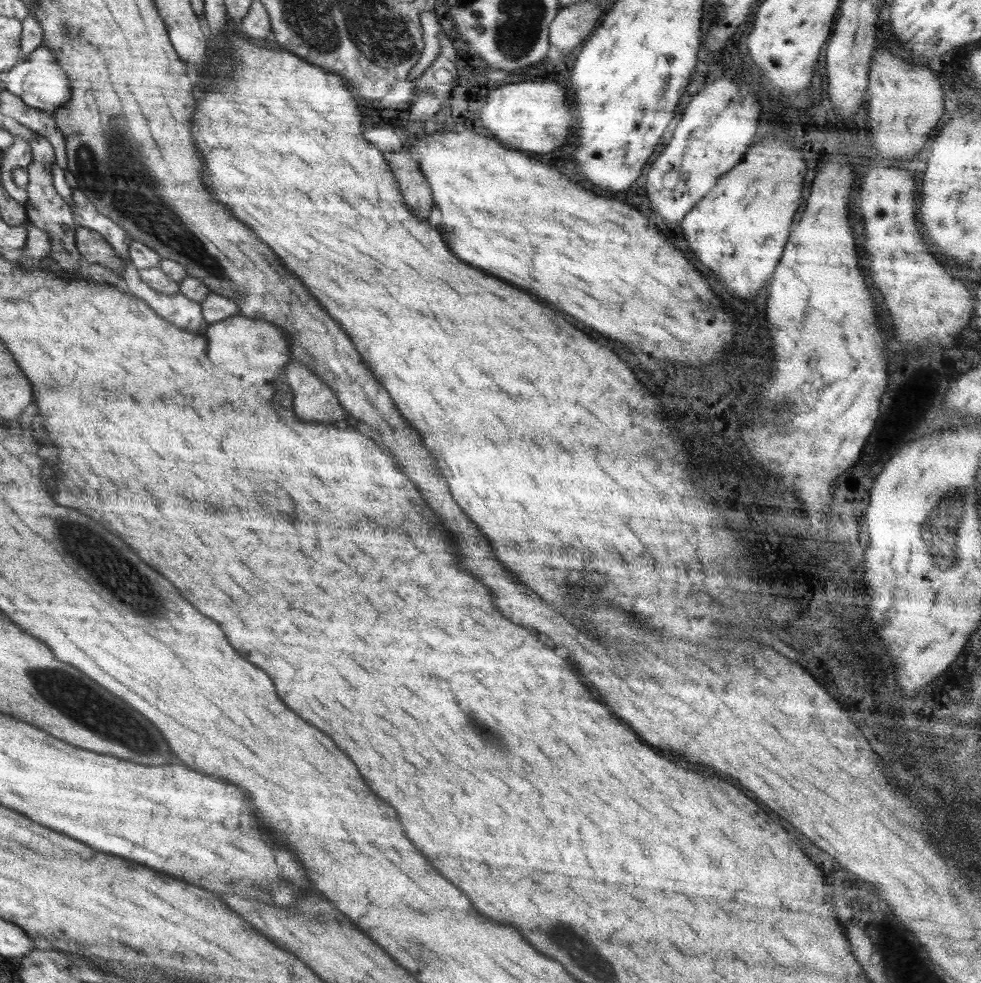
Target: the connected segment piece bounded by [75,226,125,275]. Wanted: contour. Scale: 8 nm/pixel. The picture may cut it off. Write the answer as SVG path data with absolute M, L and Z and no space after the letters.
M78 227L76 229L76 246L85 263L98 263L115 274L124 272L124 262L116 256L116 250L95 230Z

